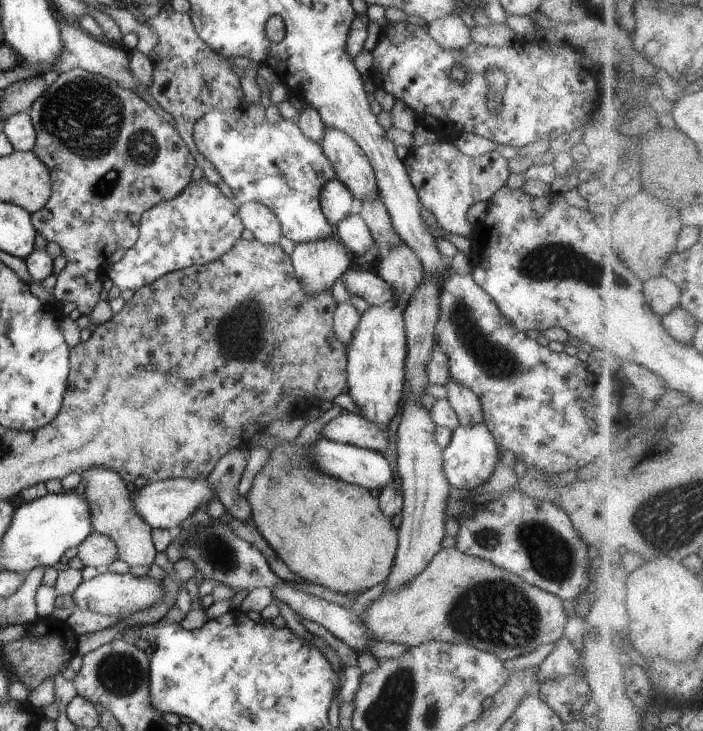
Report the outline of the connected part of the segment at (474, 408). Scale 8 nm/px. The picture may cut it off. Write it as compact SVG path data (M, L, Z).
M452 378L445 384L445 387L449 390L447 399L457 414L460 426L471 427L484 423L483 408L475 392Z

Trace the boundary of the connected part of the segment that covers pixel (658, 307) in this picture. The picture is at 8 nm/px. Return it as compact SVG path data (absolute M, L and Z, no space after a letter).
M666 275L646 281L645 293L655 311L663 317L683 306L682 287Z

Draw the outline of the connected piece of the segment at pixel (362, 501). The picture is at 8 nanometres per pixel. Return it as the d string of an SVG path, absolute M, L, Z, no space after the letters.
M288 443L271 450L271 457L254 477L246 496L256 528L282 562L312 585L322 585L347 595L382 585L392 570L399 545L398 529L392 525L392 518L382 512L379 500L367 488L316 472L309 458L311 445Z

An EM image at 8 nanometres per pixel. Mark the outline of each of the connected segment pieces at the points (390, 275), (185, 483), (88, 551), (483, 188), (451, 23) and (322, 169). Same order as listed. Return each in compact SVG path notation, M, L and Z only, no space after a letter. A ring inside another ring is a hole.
M402 242L385 258L381 258L376 274L394 291L395 300L401 309L407 307L412 295L425 278L419 257Z
M176 477L165 481L149 483L141 490L131 493L133 505L138 514L151 526L151 528L167 528L177 531L196 509L206 510L207 504L216 498L215 490L208 478L185 479Z
M92 530L78 545L77 556L84 566L94 566L100 573L105 573L108 566L119 558L119 550L112 537Z
M438 141L412 147L403 163L421 204L434 214L439 227L446 233L452 232L470 239L475 237L476 227L468 222L467 210L473 204L490 200L495 192L507 186L511 173L509 162L500 155L499 149L471 157L460 152L454 142Z
M446 15L427 26L431 38L449 51L460 51L471 43L471 30L460 15Z
M211 110L207 116L196 121L193 139L197 149L216 167L221 179L230 186L236 206L254 201L269 209L277 216L284 237L296 244L336 238L332 226L322 212L319 196L324 183L335 178L334 167L324 156L321 144L303 135L296 119L284 119L275 124L264 122L254 124L248 120L244 110L240 113L223 113Z

